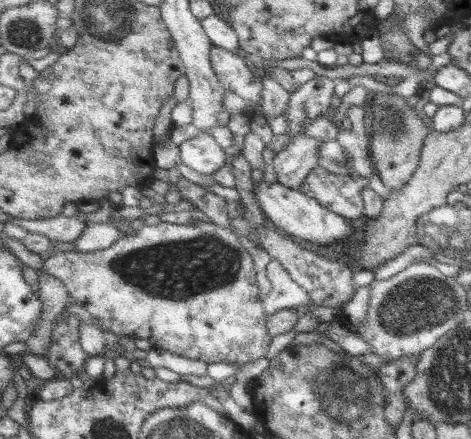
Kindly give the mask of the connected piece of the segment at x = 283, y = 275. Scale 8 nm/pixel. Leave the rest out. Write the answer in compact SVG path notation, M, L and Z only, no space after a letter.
M272 258L267 265L267 277L273 284L273 289L265 299L265 312L268 312L268 316L286 308L310 306L313 309L319 306L314 302L311 293L293 278L278 258Z

